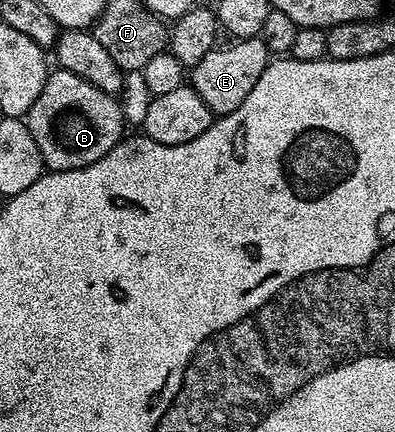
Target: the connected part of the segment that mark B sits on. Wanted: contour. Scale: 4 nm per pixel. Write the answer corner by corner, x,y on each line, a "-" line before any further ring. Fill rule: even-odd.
62,69
48,74
45,89
41,89
41,97
33,101
25,122
29,133
33,133
33,141
37,141
37,149
41,149
47,171
72,171
93,165
93,161
101,161
125,135
120,100
97,89
97,85
89,85
89,81
77,77
77,73

